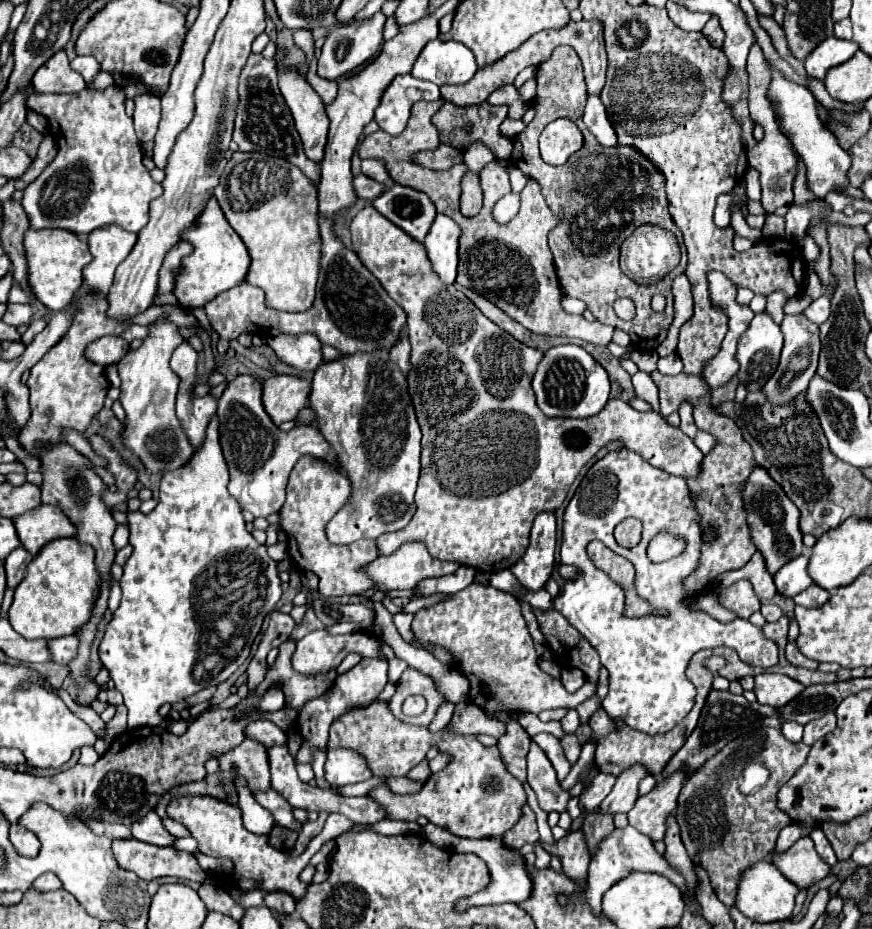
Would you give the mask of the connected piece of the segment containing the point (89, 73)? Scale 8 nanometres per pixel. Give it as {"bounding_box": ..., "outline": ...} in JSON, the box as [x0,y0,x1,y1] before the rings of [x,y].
{"bounding_box":[72,56,100,82],"outline":[[[76,56],[76,58],[72,60],[72,68],[74,68],[76,72],[80,72],[86,82],[90,82],[90,80],[96,76],[96,72],[100,70],[100,64],[98,64],[92,56]]]}

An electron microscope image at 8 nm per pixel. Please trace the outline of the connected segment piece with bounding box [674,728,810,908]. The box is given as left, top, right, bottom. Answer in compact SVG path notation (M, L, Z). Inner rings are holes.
M764 728L758 730L750 736L742 736L736 738L732 742L728 742L720 752L716 752L716 756L712 756L712 760L706 760L682 786L680 796L678 796L678 808L676 808L676 822L680 826L680 834L682 834L682 844L688 852L688 856L692 858L692 862L696 862L698 866L702 866L708 872L710 884L716 892L716 896L728 906L734 906L734 898L736 898L736 886L738 886L738 878L740 872L744 868L748 868L750 864L764 860L768 856L768 852L774 850L776 846L776 838L778 832L782 828L786 828L790 824L788 816L784 816L784 812L780 812L778 804L776 804L776 794L778 790L796 774L796 770L806 762L810 752L810 746L806 744L792 744L788 742L780 730L774 728ZM750 762L758 762L764 768L768 768L770 772L770 780L766 786L762 786L756 794L742 794L738 784L742 778L742 770L750 764Z

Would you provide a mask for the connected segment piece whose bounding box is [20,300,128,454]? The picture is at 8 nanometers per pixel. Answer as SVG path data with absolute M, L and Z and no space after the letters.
M84 300L84 308L76 312L76 320L72 320L72 328L68 328L68 336L64 336L60 344L54 344L30 370L28 388L30 388L32 418L28 422L28 428L20 432L20 444L30 454L34 452L32 450L34 440L60 442L62 428L74 428L78 432L84 432L90 420L102 410L110 384L104 378L104 366L90 364L84 358L84 348L88 342L98 340L106 334L122 334L128 326L120 322L116 324L116 320L106 318L106 310L108 310L106 300Z

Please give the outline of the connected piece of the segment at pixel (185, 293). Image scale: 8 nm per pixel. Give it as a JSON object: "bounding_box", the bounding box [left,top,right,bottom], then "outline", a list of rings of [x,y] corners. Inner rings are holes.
{"bounding_box":[174,196,250,308],"outline":[[[210,196],[204,212],[200,214],[200,218],[196,218],[196,224],[192,224],[188,232],[184,232],[184,242],[192,244],[194,250],[190,256],[184,256],[184,262],[180,266],[180,276],[176,278],[174,296],[180,300],[182,306],[188,308],[204,306],[220,292],[244,282],[250,264],[248,250],[240,240],[240,236],[232,230],[228,220],[224,218],[214,196]]]}

